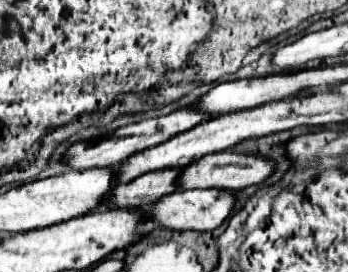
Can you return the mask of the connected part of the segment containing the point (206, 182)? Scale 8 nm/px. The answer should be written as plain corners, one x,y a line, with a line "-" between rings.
215,152
199,158
197,162
189,164
187,168
181,170
177,178
177,186
181,190
239,190
251,184
261,184
269,174
273,172
275,164
267,158
261,156
245,156
245,154
233,154
233,152

